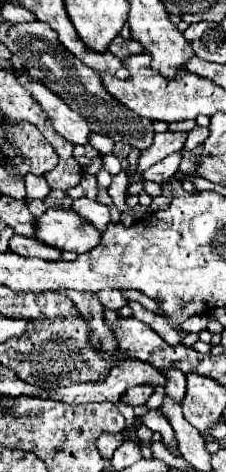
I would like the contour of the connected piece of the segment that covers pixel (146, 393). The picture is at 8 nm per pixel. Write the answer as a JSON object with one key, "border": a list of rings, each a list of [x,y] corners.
{"border":[[[137,385],[137,387],[127,389],[127,393],[121,397],[121,401],[125,401],[125,403],[129,403],[129,405],[135,407],[135,405],[145,403],[151,397],[151,393],[153,393],[151,385]]]}

